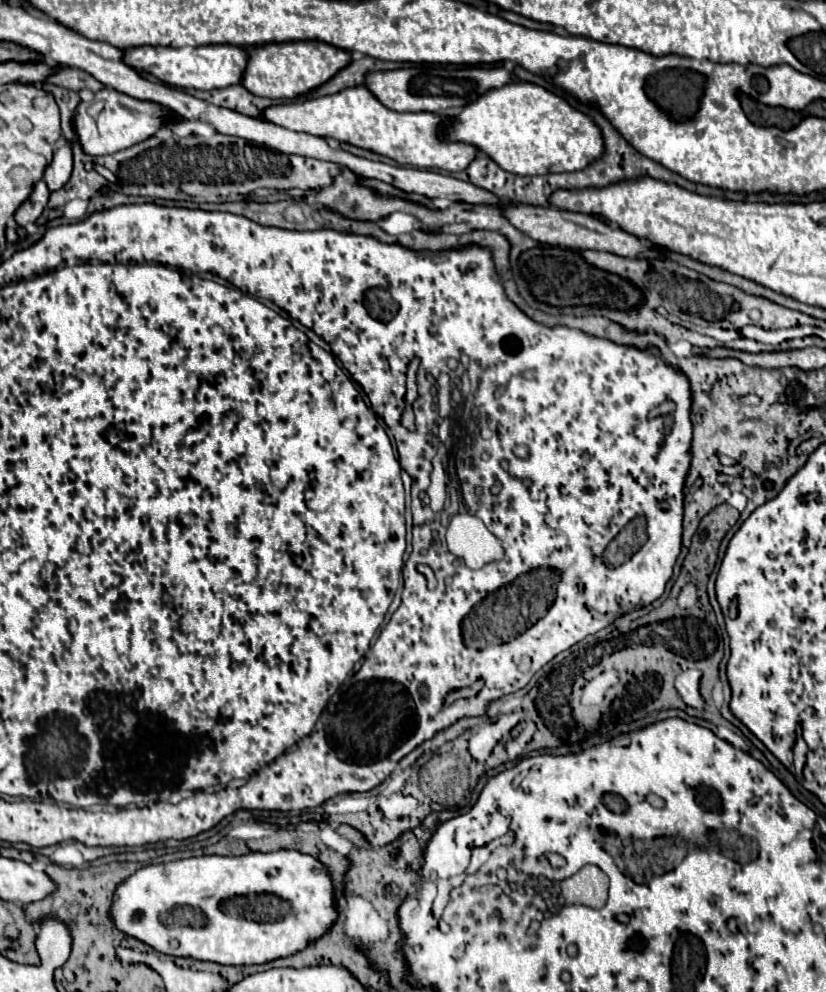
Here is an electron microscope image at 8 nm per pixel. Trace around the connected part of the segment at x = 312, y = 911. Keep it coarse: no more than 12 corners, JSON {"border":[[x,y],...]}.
{"border":[[299,851],[141,867],[117,929],[161,953],[263,965],[339,917]]}

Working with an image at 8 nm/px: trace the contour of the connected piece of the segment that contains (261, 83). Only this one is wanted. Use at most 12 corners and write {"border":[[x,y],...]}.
{"border":[[321,41],[253,47],[243,85],[295,99],[349,65]]}

